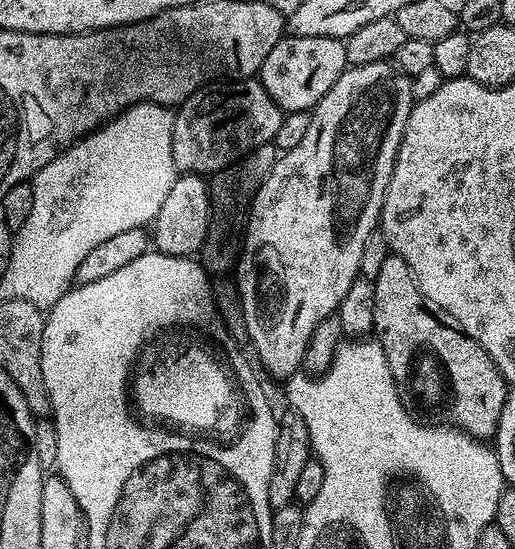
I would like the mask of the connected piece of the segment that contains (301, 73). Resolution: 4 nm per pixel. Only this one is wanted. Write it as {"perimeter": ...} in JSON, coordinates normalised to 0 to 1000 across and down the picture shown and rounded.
{"perimeter":[[[559,62],[530,82],[522,104],[503,120],[499,142],[550,204],[604,202],[676,120],[668,73]]]}

